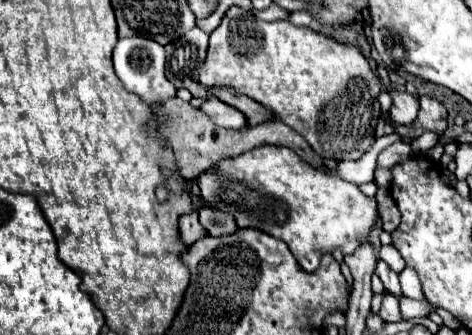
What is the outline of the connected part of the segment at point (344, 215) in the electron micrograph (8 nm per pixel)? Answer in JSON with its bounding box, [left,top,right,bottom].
[197,144,377,272]

